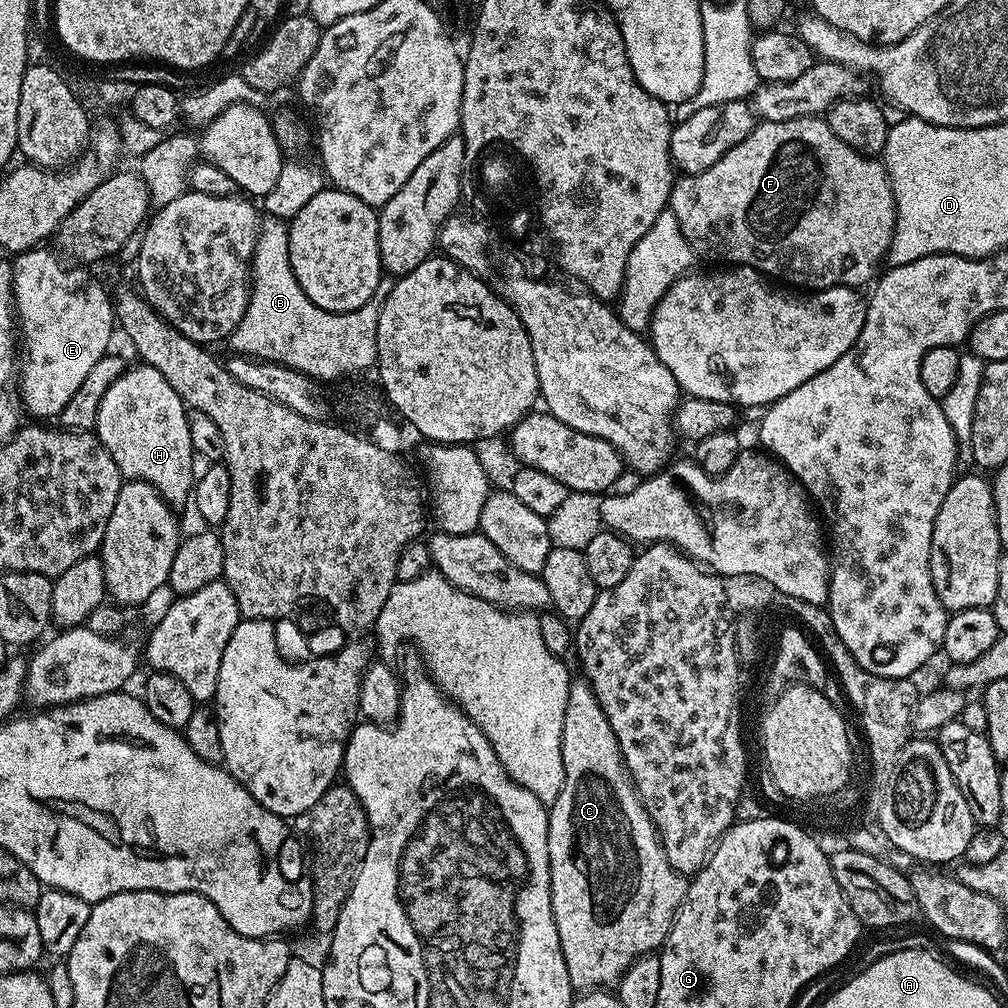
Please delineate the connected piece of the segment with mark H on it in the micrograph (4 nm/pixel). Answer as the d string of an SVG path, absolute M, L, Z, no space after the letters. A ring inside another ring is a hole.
M141 363L140 368L129 367L119 378L110 385L102 396L97 406L97 420L94 434L102 442L102 446L114 458L121 477L125 481L141 480L158 490L158 494L169 506L188 504L192 495L194 481L198 475L198 468L192 465L194 453L190 442L190 426L188 425L189 409L174 394L174 386L158 374L146 363Z

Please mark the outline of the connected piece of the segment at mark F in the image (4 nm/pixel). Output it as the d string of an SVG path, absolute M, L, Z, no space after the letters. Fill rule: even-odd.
M799 116L786 122L757 123L756 128L738 146L734 146L714 166L702 170L697 176L681 175L672 185L672 193L668 199L668 208L678 218L678 226L682 226L682 234L686 234L686 242L697 257L705 256L708 260L725 260L728 266L756 268L769 278L775 278L788 286L800 290L819 290L821 288L854 288L860 284L871 285L877 275L876 267L885 263L888 247L896 229L896 203L890 186L888 171L877 157L864 156L858 150L846 146L834 130L830 130L827 119L818 116Z

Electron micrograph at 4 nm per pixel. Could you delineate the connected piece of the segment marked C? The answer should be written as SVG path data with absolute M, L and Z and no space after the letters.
M576 678L572 681L572 689L566 700L566 722L562 730L562 762L564 763L564 785L558 794L558 798L548 808L548 849L550 850L550 902L554 910L554 926L558 926L558 942L562 946L562 958L566 962L566 974L570 978L573 989L576 990L604 990L609 986L619 985L622 974L640 956L648 952L656 952L668 938L668 931L680 904L688 892L689 881L681 873L676 872L670 864L664 847L660 841L660 835L656 832L656 823L650 818L636 793L636 787L632 784L632 776L628 773L628 767L618 746L618 738L594 694L587 680Z

